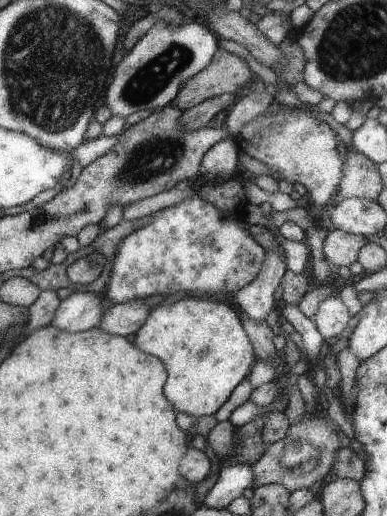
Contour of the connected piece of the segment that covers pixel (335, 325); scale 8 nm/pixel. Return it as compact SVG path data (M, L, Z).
M336 295L326 297L318 306L312 320L318 333L324 340L336 338L338 334L350 323L352 315L349 309L342 303L342 300Z

